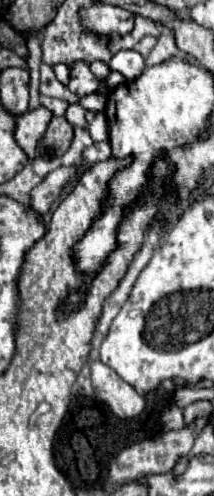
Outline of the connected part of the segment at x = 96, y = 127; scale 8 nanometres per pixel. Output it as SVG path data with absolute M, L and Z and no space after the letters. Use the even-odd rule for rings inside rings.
M98 112L94 116L94 120L88 124L88 130L90 130L90 136L94 142L102 142L102 140L108 140L108 122L106 122L106 116L102 112Z

